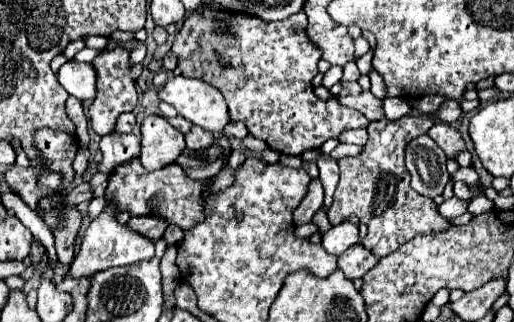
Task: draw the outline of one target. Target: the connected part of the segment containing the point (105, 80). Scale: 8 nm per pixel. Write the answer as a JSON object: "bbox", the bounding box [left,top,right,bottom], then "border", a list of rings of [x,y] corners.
{"bbox":[89,48,143,136],"border":[[[123,48],[115,50],[103,50],[95,60],[93,66],[97,70],[97,96],[93,104],[89,106],[89,122],[91,128],[99,136],[107,136],[115,130],[117,116],[123,112],[129,112],[137,106],[137,90],[135,90],[135,78],[141,74],[143,66],[129,66],[129,52]]]}

